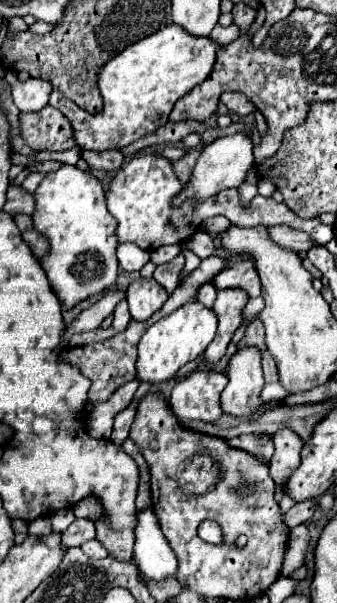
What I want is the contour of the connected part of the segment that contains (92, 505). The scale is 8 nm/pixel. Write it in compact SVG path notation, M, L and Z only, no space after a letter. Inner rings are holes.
M86 497L86 499L78 501L72 511L74 511L76 517L84 517L84 519L90 519L90 521L102 519L102 505L96 497Z

